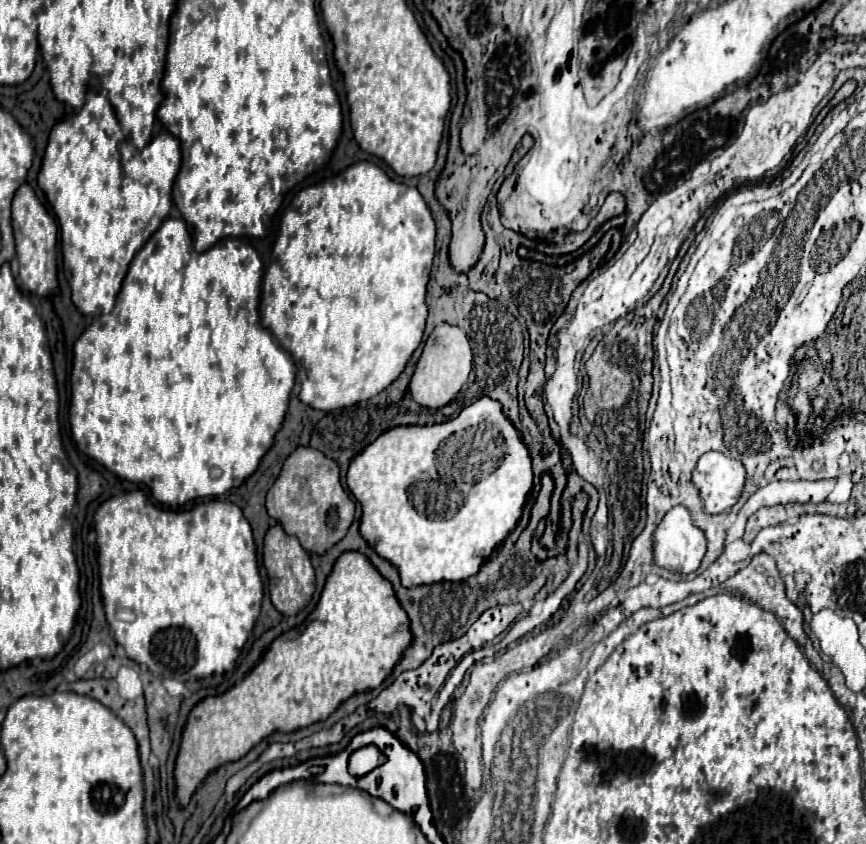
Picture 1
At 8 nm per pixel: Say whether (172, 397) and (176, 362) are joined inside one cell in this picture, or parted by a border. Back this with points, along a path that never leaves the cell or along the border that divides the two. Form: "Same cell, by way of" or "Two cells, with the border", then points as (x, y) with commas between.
Same cell, by way of (191, 391), (197, 372)

